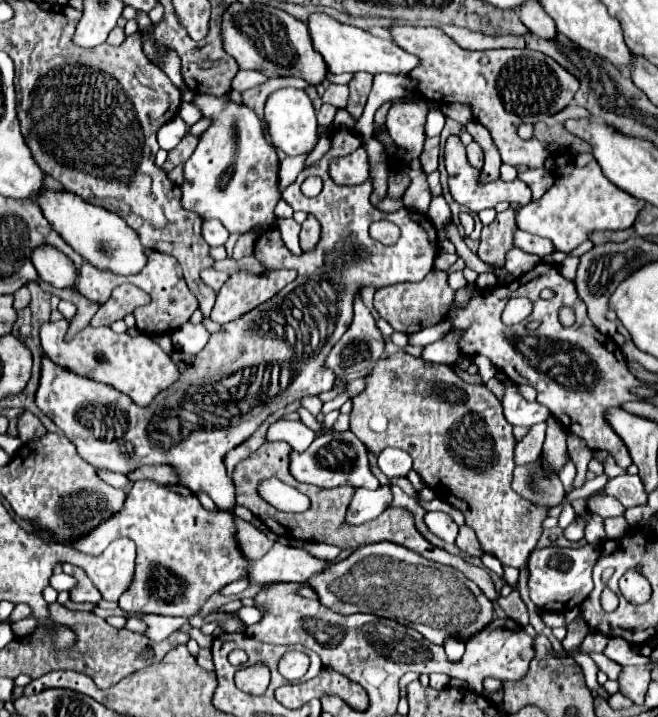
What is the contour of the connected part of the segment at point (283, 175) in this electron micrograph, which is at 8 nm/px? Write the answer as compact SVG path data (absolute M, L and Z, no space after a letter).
M296 156L296 158L284 158L280 162L280 172L278 172L278 188L280 188L280 194L296 180L296 176L302 170L304 160L306 160L306 156Z

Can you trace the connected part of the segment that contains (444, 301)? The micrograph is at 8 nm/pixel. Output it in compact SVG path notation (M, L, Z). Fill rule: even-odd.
M432 270L420 282L400 282L376 290L374 308L396 332L414 334L442 322L450 310L452 300L454 300L454 290L450 290L448 286L448 274L440 270Z

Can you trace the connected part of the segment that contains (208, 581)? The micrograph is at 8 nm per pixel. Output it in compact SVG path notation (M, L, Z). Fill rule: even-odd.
M148 480L134 482L124 510L76 542L74 548L98 556L118 536L132 538L138 552L134 582L124 594L124 606L120 606L126 612L190 616L210 594L244 574L258 586L270 582L306 582L312 574L320 574L334 564L332 560L316 558L306 550L282 546L280 542L274 542L264 558L248 564L236 548L234 524L228 512L218 510L210 514L186 486L158 486Z

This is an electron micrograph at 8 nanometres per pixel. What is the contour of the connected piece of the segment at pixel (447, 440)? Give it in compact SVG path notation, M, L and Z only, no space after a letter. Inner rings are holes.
M398 350L390 358L382 358L380 362L376 362L374 368L364 376L364 382L364 392L350 398L354 404L350 412L350 430L376 456L388 446L408 452L414 460L414 470L420 474L422 482L442 500L452 496L452 506L464 514L466 524L476 532L480 548L486 554L496 556L504 566L512 566L518 570L526 568L526 560L536 548L536 542L544 530L542 522L548 518L550 508L538 506L518 496L510 486L512 470L516 466L516 438L512 434L512 426L502 414L500 400L486 386L464 382L452 366L430 364L420 356L410 356L404 350Z

